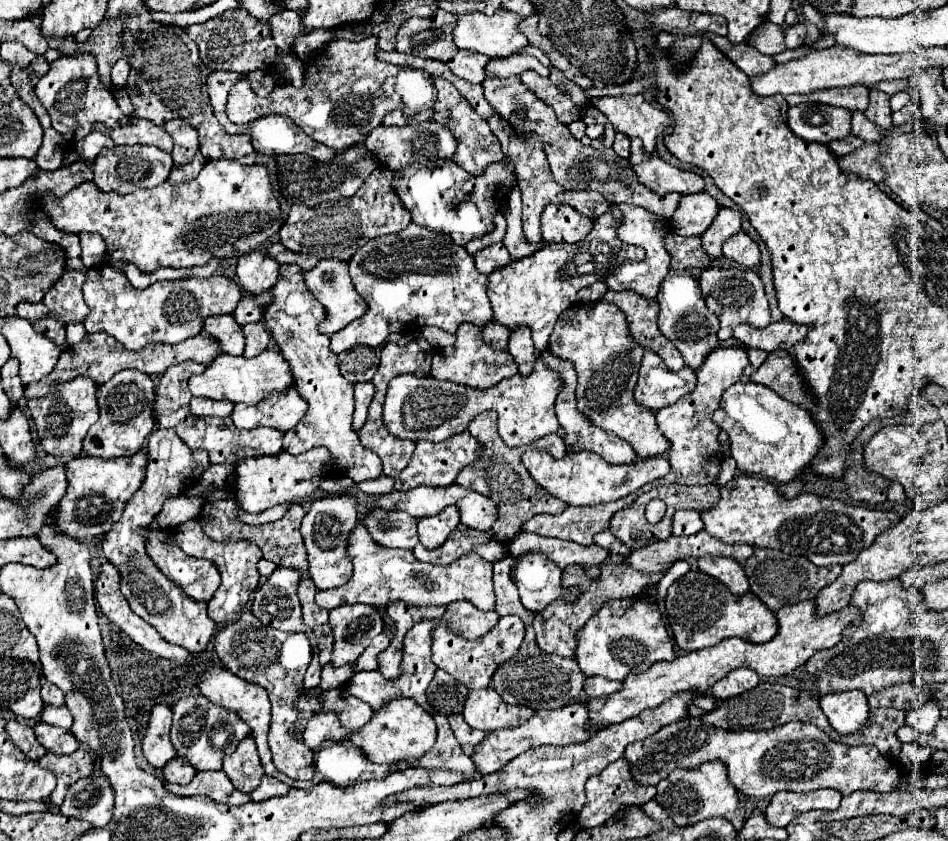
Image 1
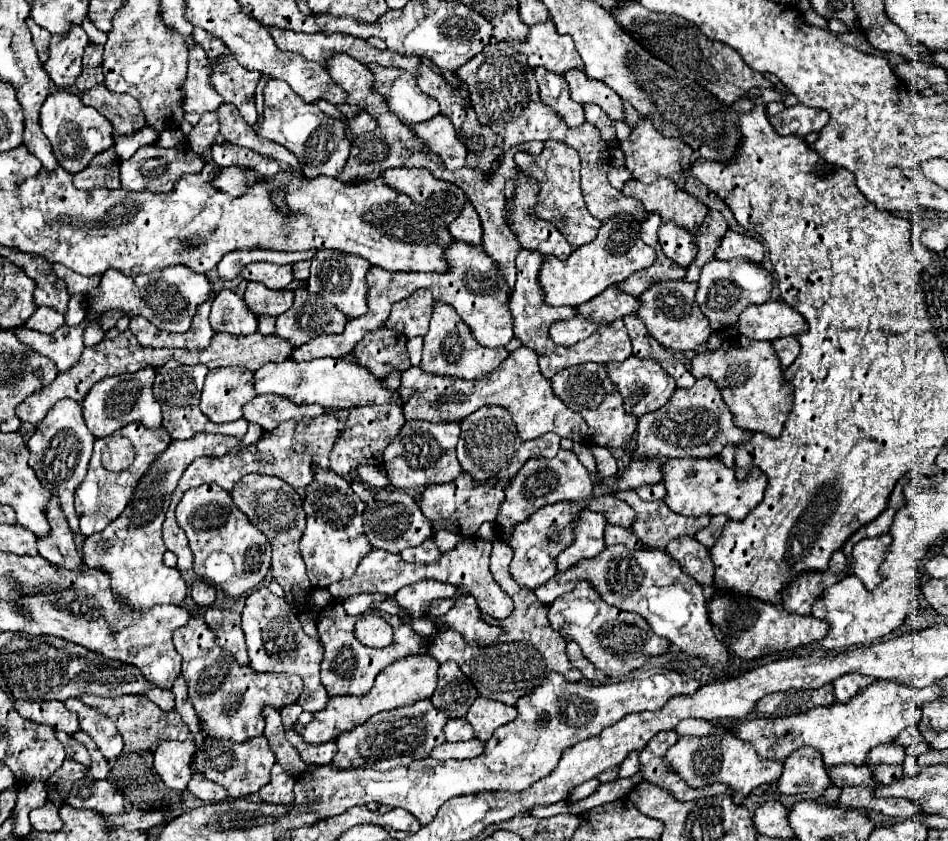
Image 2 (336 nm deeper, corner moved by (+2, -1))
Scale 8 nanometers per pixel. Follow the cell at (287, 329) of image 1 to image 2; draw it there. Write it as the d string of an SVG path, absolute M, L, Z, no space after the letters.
M295 288L293 306L277 316L275 336L289 340L295 348L313 340L317 334L343 332L347 316L319 294L311 294L305 288Z

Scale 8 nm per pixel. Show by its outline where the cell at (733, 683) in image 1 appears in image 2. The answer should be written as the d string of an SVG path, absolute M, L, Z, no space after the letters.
M607 546L599 556L579 560L579 564L571 566L567 572L557 572L543 586L535 588L535 596L549 606L557 596L573 590L579 580L589 580L607 604L643 616L657 636L669 640L683 654L699 658L709 670L723 672L729 666L729 650L717 638L707 618L703 588L695 584L695 580L691 580L691 576L687 576L671 556L667 556L667 552Z

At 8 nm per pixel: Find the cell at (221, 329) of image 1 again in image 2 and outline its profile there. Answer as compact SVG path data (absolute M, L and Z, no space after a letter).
M221 290L215 296L209 322L215 332L227 332L231 336L247 336L257 330L257 316L249 312L245 300L233 290Z

